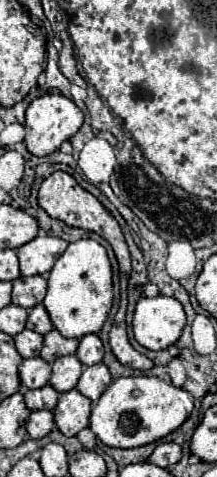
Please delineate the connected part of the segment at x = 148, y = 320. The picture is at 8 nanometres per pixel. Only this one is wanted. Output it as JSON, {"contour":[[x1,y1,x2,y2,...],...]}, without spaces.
{"contour":[[158,294,154,298,138,300,132,332,140,346,148,350,164,350,180,338,184,326,186,314,176,298]]}

